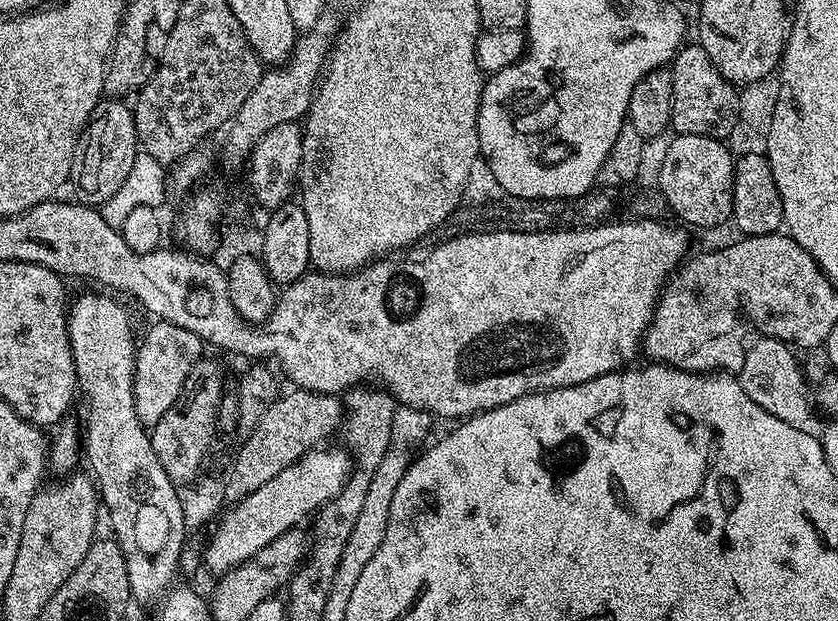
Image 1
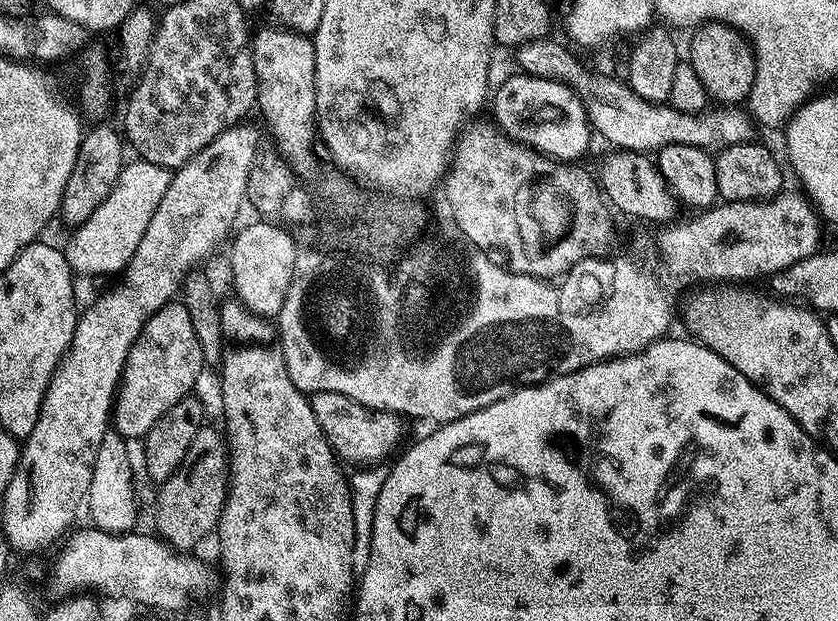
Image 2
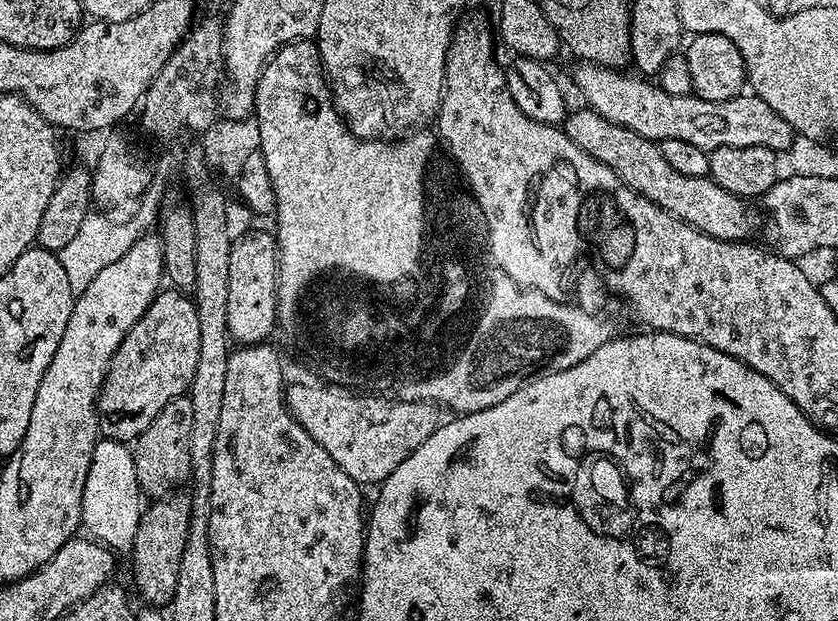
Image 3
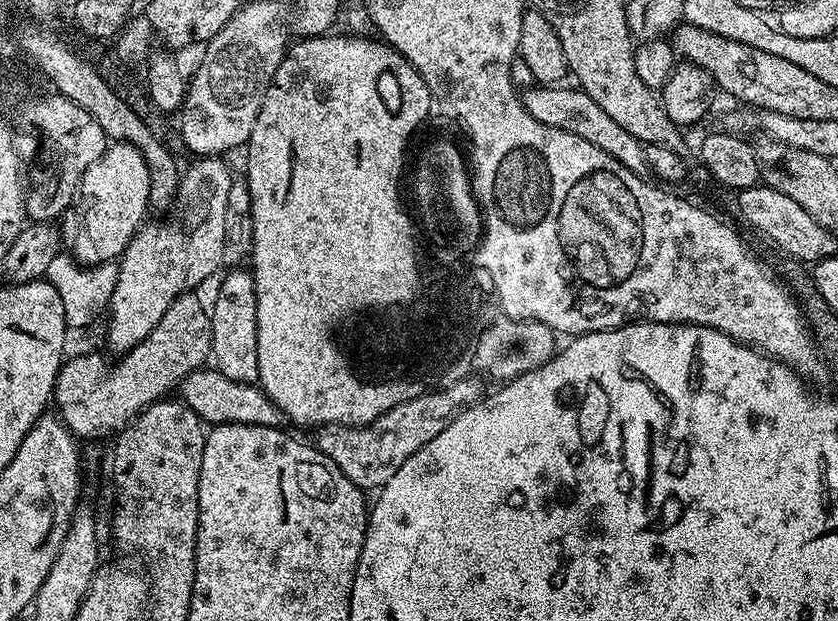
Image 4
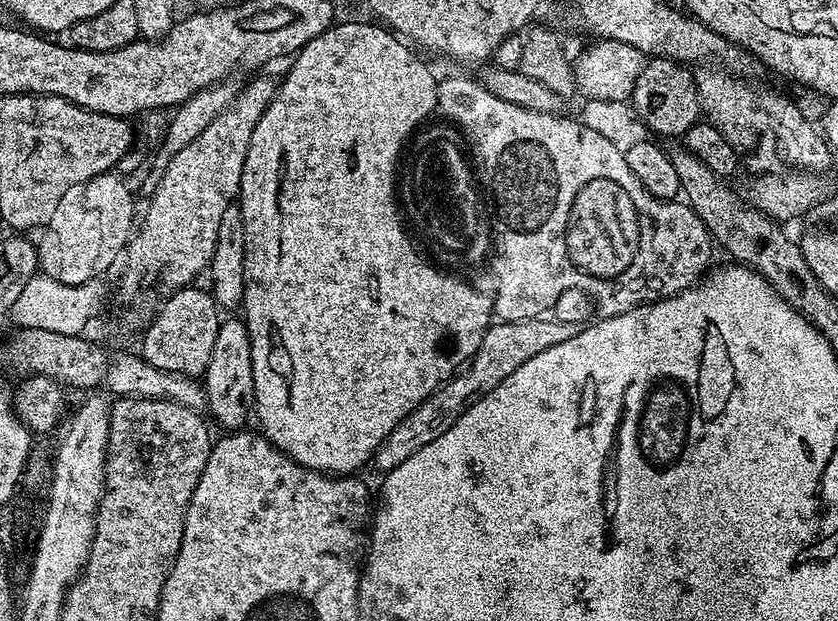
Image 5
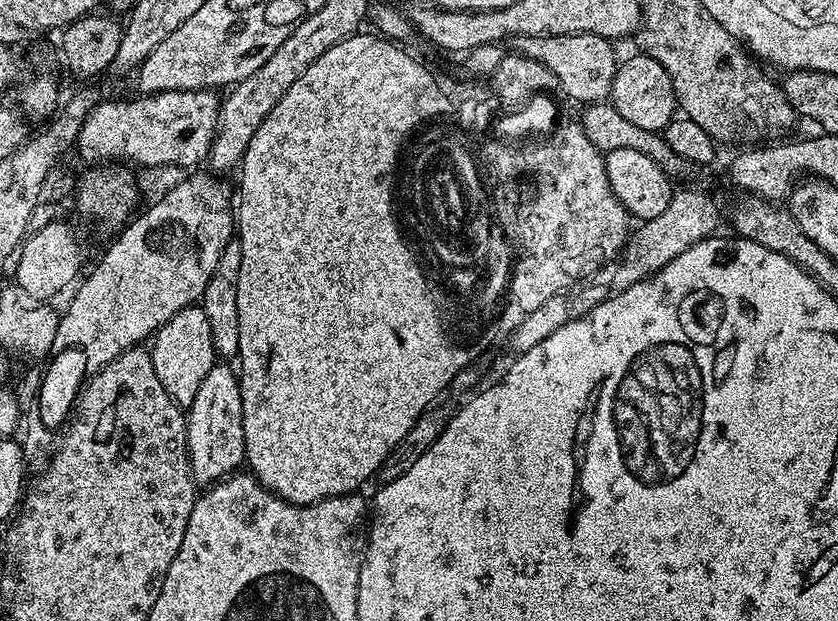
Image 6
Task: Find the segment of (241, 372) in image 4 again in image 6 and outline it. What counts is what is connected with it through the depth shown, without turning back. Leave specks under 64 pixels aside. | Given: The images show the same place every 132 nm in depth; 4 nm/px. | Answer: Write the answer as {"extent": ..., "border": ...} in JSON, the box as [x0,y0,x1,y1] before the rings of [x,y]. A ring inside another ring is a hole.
{"extent":[186,362,245,486],"border":[[[218,362],[206,374],[202,386],[194,402],[186,409],[188,422],[188,461],[192,467],[192,479],[200,486],[211,486],[231,476],[245,463],[244,459],[244,427],[242,426],[242,394],[240,393],[240,377],[237,369],[228,362]]]}

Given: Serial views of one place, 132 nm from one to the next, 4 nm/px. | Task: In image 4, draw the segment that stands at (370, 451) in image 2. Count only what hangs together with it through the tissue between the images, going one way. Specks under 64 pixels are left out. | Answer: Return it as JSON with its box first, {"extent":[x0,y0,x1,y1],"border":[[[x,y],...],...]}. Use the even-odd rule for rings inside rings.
{"extent":[178,366,485,490],"border":[[[205,366],[196,368],[185,380],[178,385],[179,399],[194,414],[198,414],[205,425],[215,426],[218,424],[257,424],[258,426],[270,426],[279,428],[282,424],[282,413],[265,394],[263,388],[256,384],[243,384],[237,380],[226,378],[215,367]],[[469,375],[464,380],[454,382],[445,388],[438,388],[435,392],[427,392],[421,396],[410,398],[394,410],[386,410],[373,424],[358,424],[355,426],[324,426],[314,437],[314,443],[320,451],[325,452],[361,490],[379,490],[384,487],[394,474],[398,474],[398,466],[410,458],[410,454],[418,454],[426,442],[438,438],[458,414],[472,408],[485,395],[483,388],[475,375]]]}

